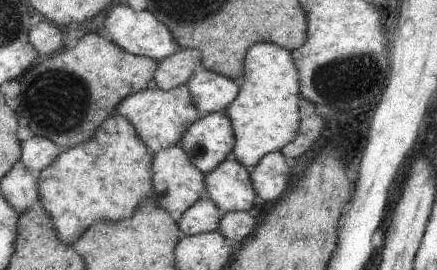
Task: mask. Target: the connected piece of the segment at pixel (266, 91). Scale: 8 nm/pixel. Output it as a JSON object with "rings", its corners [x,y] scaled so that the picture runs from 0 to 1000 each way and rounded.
{"rings":[[[625,159],[579,167],[579,181],[570,181],[570,211],[561,211],[556,278],[545,300],[551,330],[540,367],[510,407],[538,493],[526,581],[577,626],[616,563],[641,559],[675,519],[689,459],[684,296],[666,189]]]}

